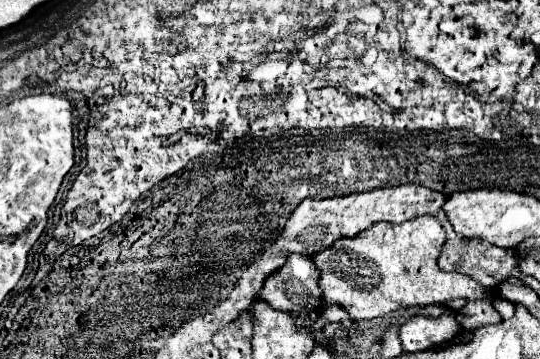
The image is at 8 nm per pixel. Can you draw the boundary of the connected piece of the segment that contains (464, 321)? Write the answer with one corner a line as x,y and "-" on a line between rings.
467,302
467,306
457,314
457,322
467,330
475,330
497,324
502,318
493,308
492,302

